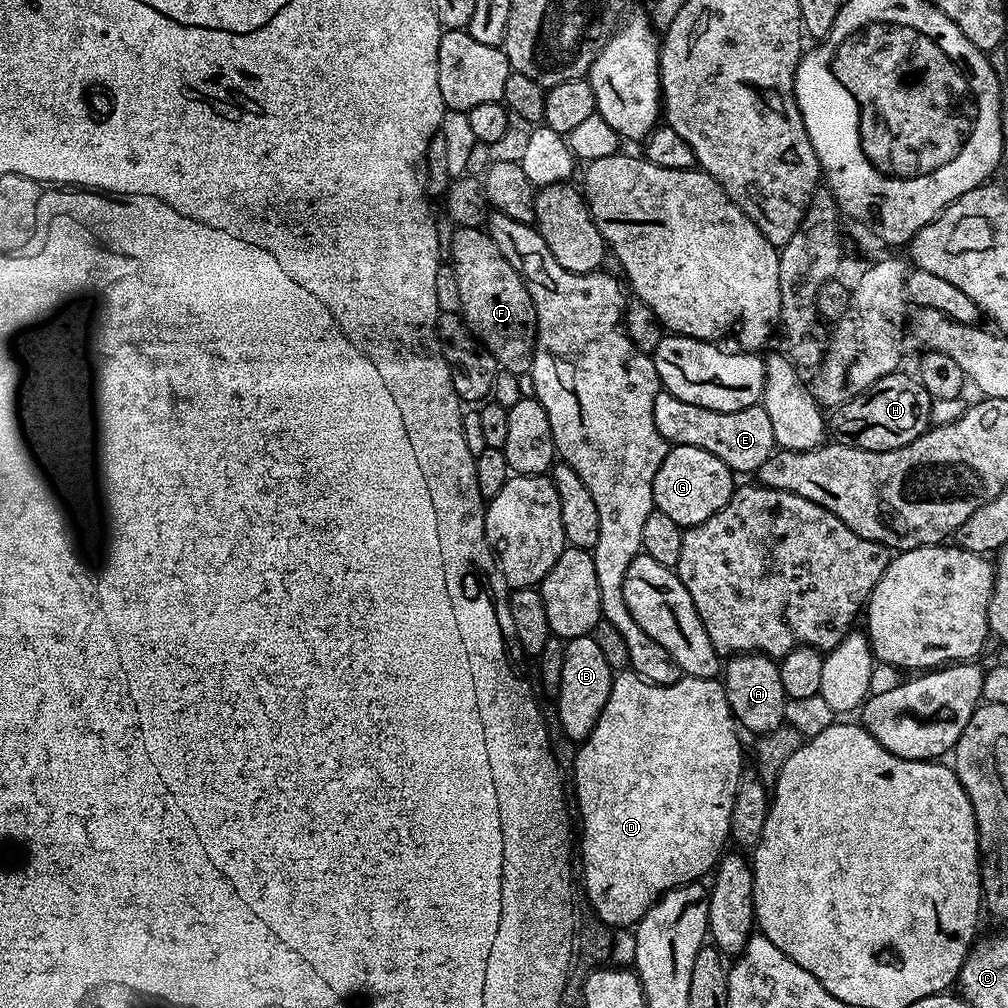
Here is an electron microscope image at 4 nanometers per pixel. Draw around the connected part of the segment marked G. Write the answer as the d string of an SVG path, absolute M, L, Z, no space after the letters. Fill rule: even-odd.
M698 446L669 447L666 458L658 472L654 474L652 483L652 502L654 508L672 518L682 530L693 528L706 518L718 514L722 506L731 498L734 491L734 473L714 454L702 450Z

